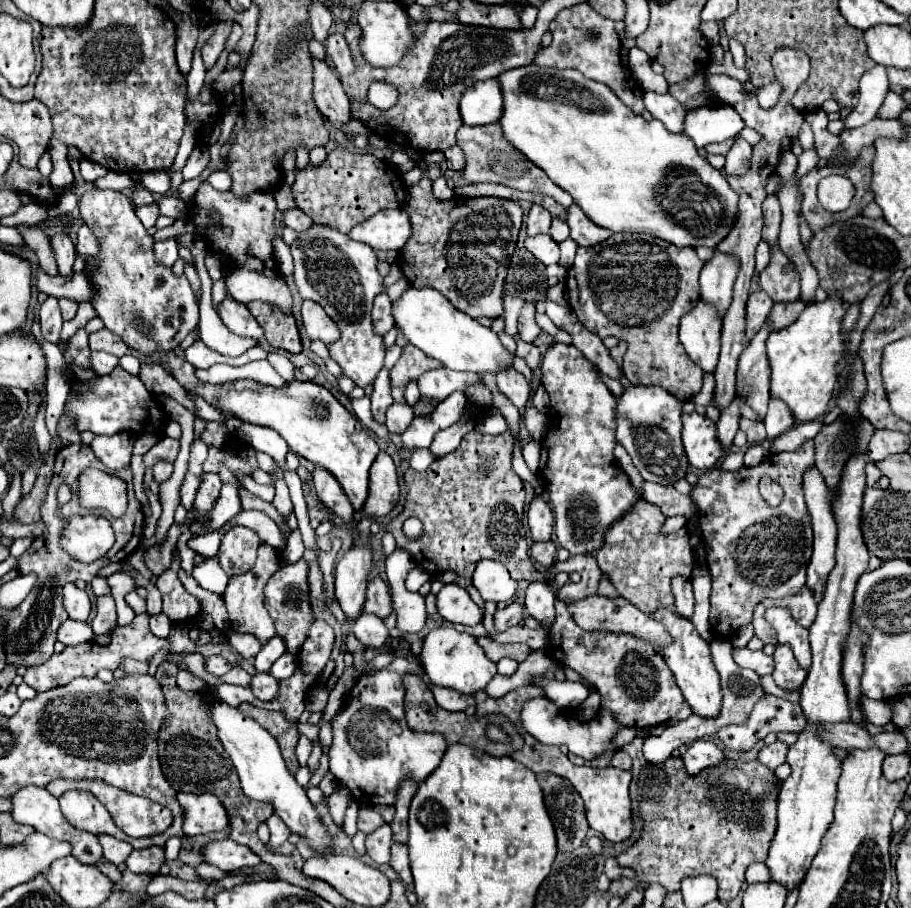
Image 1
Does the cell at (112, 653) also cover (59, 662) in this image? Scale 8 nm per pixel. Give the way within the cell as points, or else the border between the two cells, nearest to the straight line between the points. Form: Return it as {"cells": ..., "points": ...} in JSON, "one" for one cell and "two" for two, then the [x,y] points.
{"cells":"one","points":[[85,659]]}

